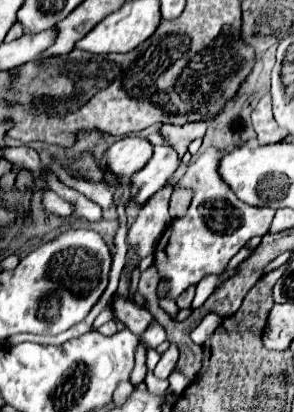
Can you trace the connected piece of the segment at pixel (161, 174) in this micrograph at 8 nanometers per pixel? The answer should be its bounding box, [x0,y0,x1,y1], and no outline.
[130,145,180,205]

